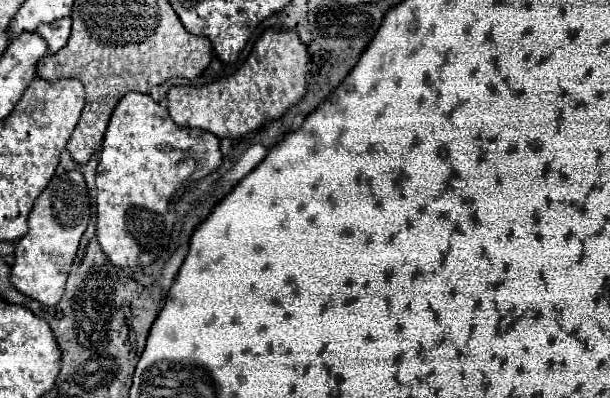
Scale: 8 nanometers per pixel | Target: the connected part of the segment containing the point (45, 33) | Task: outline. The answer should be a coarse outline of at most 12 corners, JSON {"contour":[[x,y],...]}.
{"contour":[[71,17],[37,27],[47,41],[49,53],[67,45]]}

